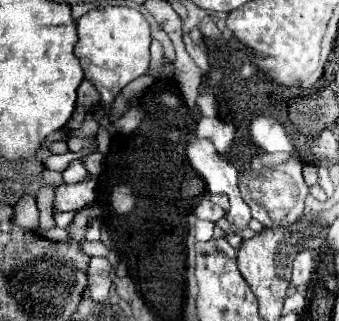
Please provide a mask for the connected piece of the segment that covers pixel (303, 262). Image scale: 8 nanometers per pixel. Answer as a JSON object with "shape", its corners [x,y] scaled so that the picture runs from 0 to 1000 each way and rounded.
{"shape":[[[891,779],[867,804],[867,847],[861,847],[861,891],[879,903],[897,903],[920,872],[920,779]]]}

